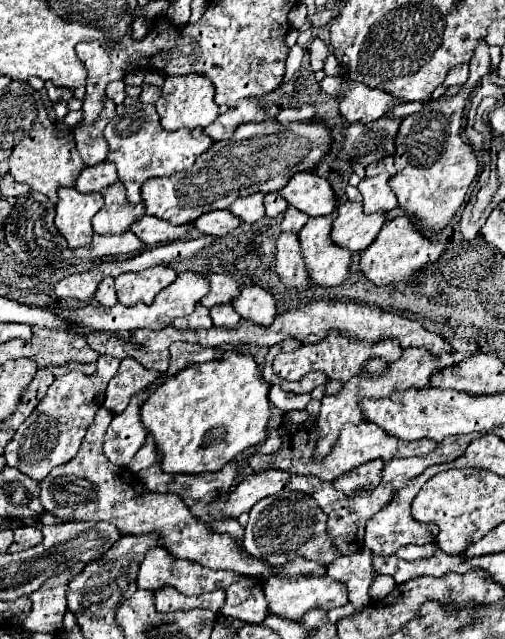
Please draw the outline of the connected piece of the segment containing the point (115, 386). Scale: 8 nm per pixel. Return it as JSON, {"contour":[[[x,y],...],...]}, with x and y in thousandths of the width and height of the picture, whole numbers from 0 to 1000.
{"contour":[[[250,559],[250,562],[242,562],[234,584],[214,599],[206,634],[222,646],[242,646],[253,637],[253,631],[269,612],[277,612],[281,606],[289,606],[313,593],[317,593],[317,587],[309,581],[297,581],[297,577],[281,574],[269,562]]]}

